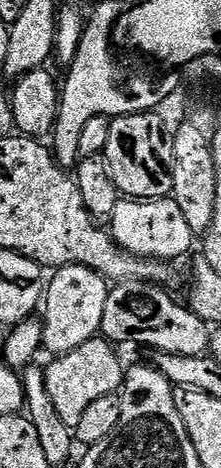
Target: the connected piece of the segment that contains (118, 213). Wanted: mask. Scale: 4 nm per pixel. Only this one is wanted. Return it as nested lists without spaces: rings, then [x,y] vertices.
[[[119,198],[116,209],[112,209],[112,217],[108,220],[108,230],[114,238],[114,243],[122,251],[134,255],[137,259],[157,259],[159,261],[175,261],[181,255],[190,251],[190,246],[196,243],[196,237],[192,229],[188,229],[188,220],[184,218],[184,212],[180,205],[176,205],[174,198],[168,199],[128,199]]]

